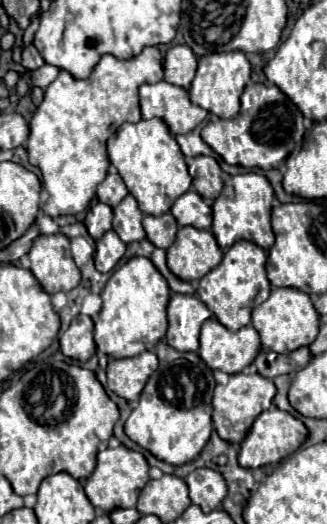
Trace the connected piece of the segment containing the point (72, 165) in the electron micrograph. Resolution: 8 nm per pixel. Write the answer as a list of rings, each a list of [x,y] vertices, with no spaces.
[[[144,48],[140,56],[132,60],[118,60],[114,56],[102,56],[94,66],[92,74],[86,80],[76,80],[68,72],[58,72],[56,80],[44,92],[42,104],[36,108],[30,120],[30,138],[28,138],[28,160],[42,172],[42,182],[48,190],[48,202],[42,206],[42,212],[50,218],[58,218],[62,214],[78,214],[88,208],[90,200],[96,194],[98,184],[108,174],[108,154],[106,140],[116,132],[116,128],[124,122],[140,122],[140,102],[138,88],[144,82],[160,82],[162,76],[162,54],[158,48]]]

